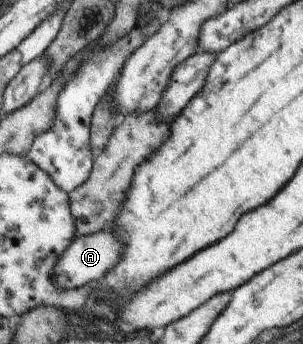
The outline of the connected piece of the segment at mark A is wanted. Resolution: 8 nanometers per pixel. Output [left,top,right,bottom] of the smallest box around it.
[53,229,122,289]

